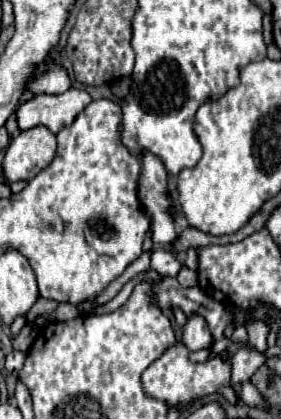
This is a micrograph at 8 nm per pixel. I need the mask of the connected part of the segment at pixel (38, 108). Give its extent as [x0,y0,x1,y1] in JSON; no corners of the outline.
[16,89,92,133]

